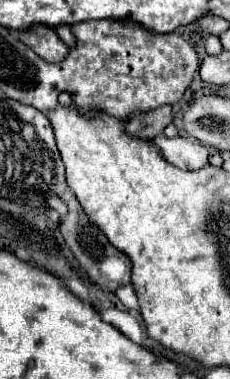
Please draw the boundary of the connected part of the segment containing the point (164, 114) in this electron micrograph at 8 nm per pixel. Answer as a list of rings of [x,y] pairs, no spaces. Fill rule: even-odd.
[[[161,106],[155,110],[141,112],[141,114],[133,114],[127,122],[127,132],[133,134],[135,138],[155,138],[159,136],[167,124],[171,124],[173,120],[173,110],[171,106]]]

